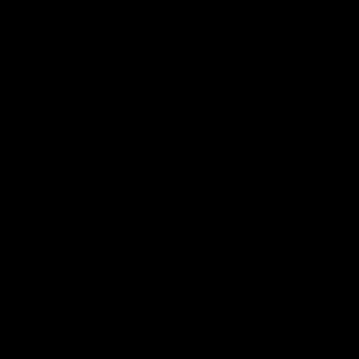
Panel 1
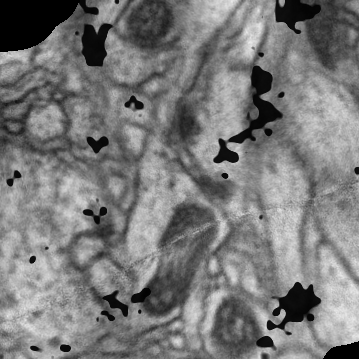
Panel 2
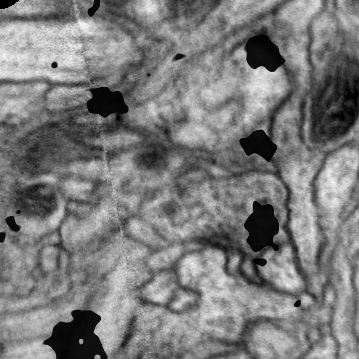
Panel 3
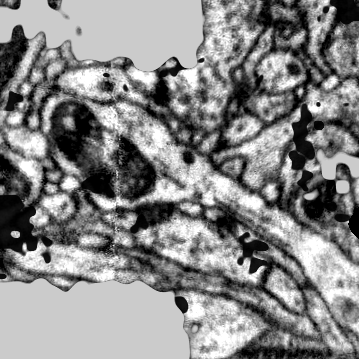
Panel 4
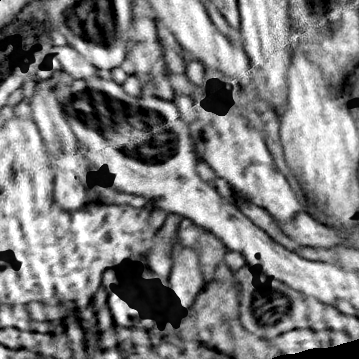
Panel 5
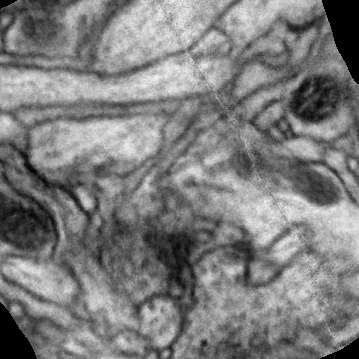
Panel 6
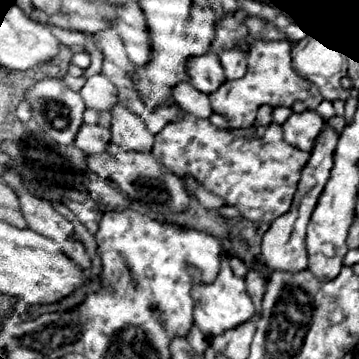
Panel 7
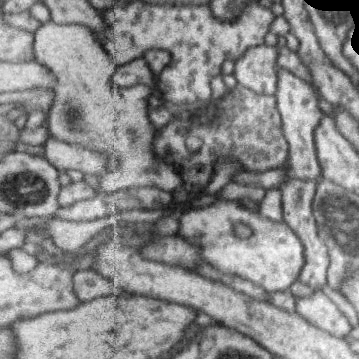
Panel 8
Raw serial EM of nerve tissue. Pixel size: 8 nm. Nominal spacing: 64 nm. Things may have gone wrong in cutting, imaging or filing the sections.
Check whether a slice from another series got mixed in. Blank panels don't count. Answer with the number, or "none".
none

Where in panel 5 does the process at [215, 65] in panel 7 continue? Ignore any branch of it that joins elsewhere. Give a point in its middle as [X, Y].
[48, 116]

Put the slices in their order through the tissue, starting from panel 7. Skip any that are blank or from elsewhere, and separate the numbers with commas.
7, 3, 8, 6, 2, 4, 5

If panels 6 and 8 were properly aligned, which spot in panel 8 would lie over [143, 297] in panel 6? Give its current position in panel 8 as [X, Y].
[267, 98]

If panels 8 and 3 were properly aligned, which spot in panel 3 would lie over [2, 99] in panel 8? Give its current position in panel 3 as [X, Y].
[20, 303]

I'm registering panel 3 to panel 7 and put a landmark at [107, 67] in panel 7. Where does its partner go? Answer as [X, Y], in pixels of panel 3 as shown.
[73, 263]

